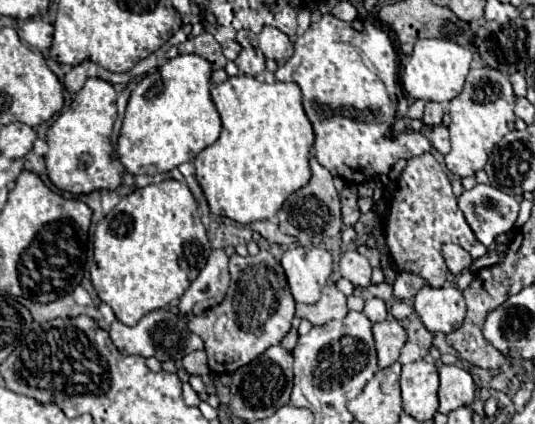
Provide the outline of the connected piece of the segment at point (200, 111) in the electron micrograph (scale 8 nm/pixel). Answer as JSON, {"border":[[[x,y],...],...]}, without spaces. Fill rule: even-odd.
{"border":[[[178,55],[136,83],[128,99],[116,145],[118,159],[130,175],[168,173],[212,145],[222,129],[210,97],[212,67],[198,55]]]}

